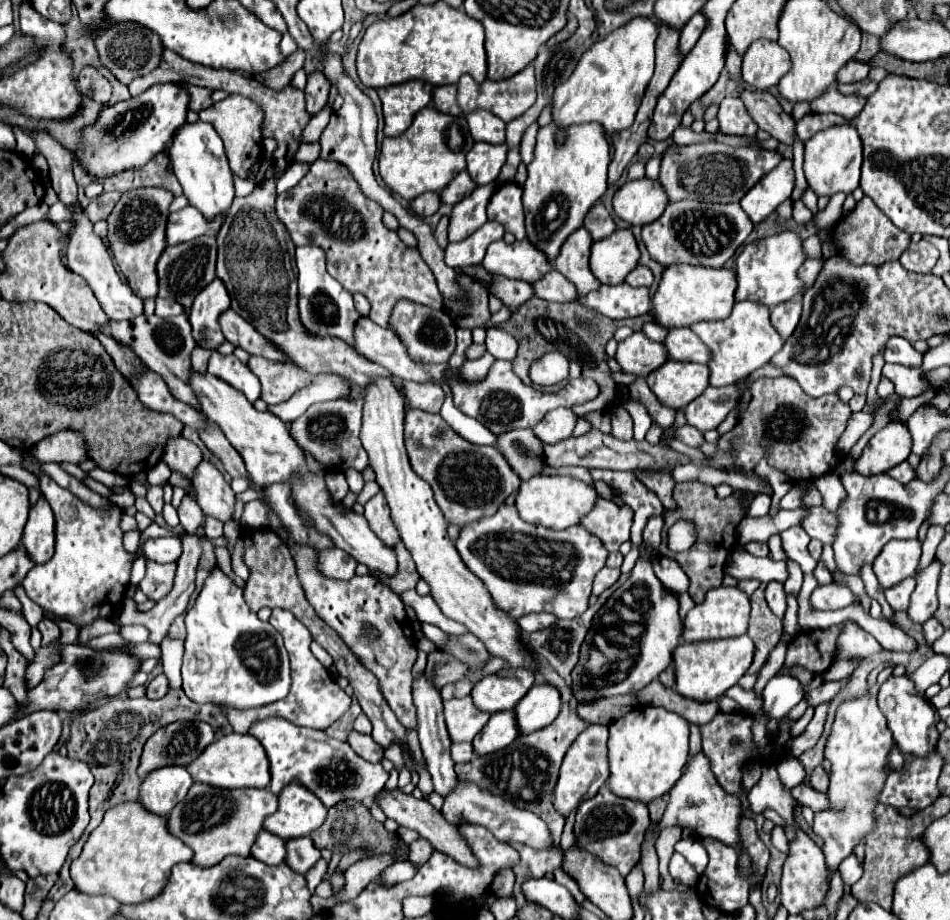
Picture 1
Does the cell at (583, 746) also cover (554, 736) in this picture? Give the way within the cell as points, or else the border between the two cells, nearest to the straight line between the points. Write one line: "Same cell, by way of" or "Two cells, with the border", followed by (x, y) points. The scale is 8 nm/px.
Two cells, with the border (565, 816), (556, 809), (554, 803), (554, 791), (559, 779), (559, 770), (570, 745), (574, 743), (578, 735), (589, 724)

